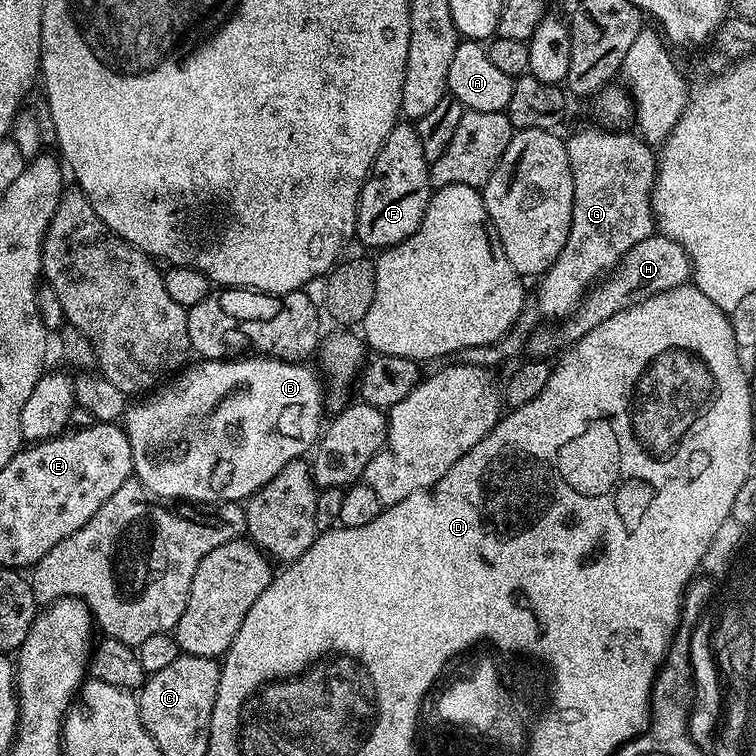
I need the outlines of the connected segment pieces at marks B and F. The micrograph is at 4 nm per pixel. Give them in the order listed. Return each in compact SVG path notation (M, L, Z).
M248 354L243 358L201 359L196 363L200 364L194 365L193 368L191 366L185 367L179 373L179 376L181 375L180 380L169 379L163 386L157 387L147 398L141 399L144 400L141 404L134 405L133 403L127 409L122 420L122 427L130 442L132 471L135 479L139 480L140 485L144 487L145 493L149 497L159 498L164 502L172 502L168 500L189 500L192 504L211 506L247 501L248 497L254 495L262 486L266 486L266 482L270 482L270 478L274 478L274 474L278 474L292 460L307 457L313 451L314 445L322 435L322 425L326 420L326 415L324 416L324 388L320 385L315 370L307 368L304 362L293 362L274 356Z
M397 122L382 142L372 170L364 179L356 211L355 239L368 248L383 250L401 244L418 230L430 199L430 162L422 154L415 127Z

